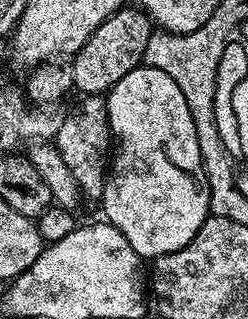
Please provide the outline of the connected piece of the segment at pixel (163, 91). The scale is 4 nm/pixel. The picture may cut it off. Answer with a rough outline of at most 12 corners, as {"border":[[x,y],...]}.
{"border":[[166,70],[106,94],[103,219],[141,258],[210,215],[194,118]]}

